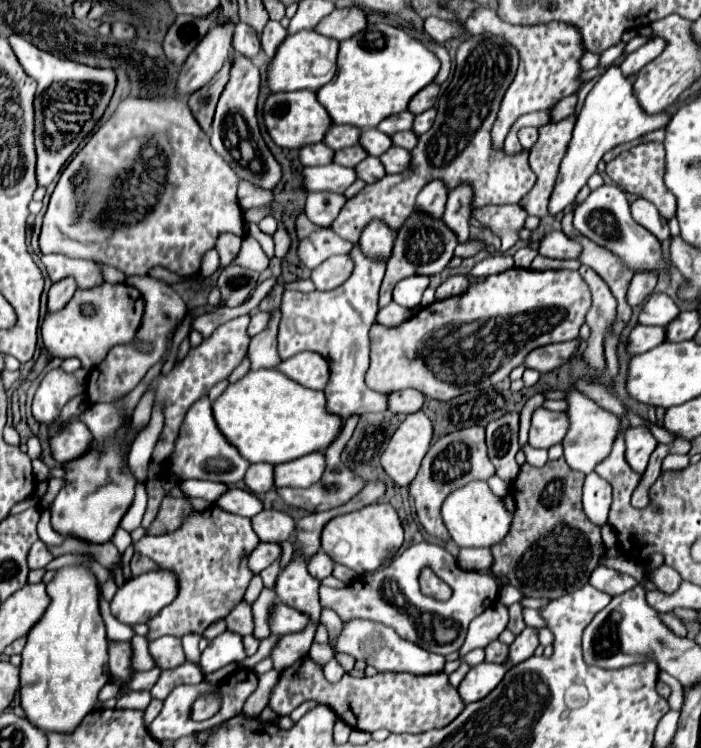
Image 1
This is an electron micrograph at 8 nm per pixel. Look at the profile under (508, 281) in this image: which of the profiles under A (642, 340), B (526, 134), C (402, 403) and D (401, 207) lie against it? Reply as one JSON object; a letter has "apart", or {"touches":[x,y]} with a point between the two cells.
{"A":"apart","B":"apart","C":{"touches":[409,388]},"D":"apart"}

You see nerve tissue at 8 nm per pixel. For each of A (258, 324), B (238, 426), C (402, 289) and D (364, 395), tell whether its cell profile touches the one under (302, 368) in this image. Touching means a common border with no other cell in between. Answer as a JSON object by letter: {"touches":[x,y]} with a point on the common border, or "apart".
{"A":"apart","B":{"touches":[297,381]},"C":"apart","D":{"touches":[319,355]}}

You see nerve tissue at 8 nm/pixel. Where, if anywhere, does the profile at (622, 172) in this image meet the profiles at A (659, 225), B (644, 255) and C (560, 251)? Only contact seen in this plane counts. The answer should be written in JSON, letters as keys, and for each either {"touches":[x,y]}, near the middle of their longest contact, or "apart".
{"A":{"touches":[654,206]},"B":{"touches":[617,185]},"C":"apart"}

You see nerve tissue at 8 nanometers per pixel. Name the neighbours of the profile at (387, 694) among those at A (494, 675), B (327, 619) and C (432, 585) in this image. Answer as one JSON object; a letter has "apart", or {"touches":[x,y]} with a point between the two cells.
{"A":{"touches":[460,697]},"B":"apart","C":"apart"}

